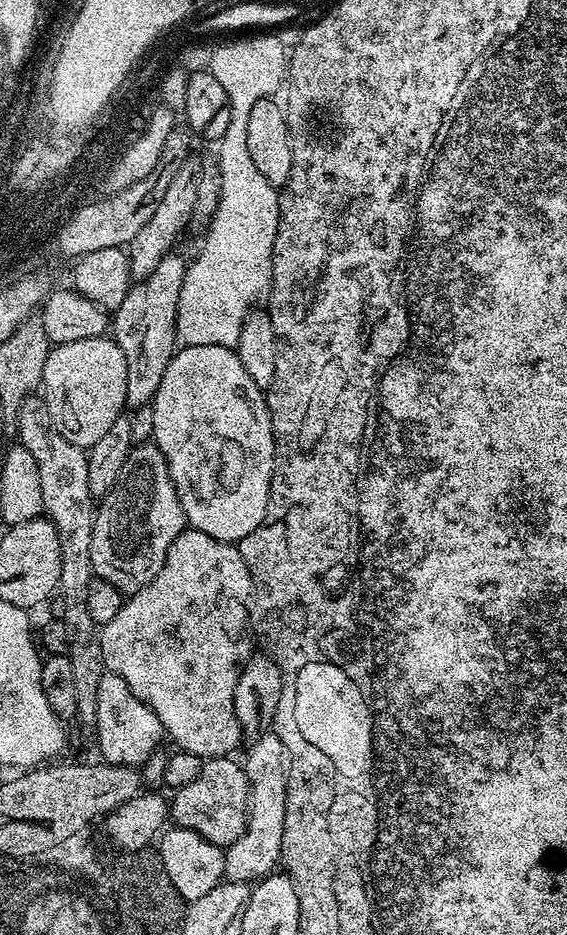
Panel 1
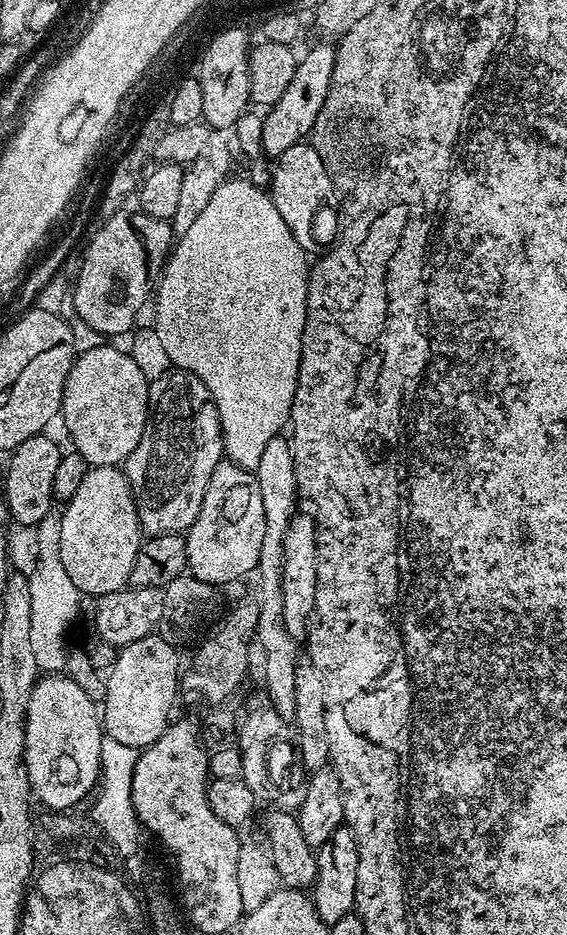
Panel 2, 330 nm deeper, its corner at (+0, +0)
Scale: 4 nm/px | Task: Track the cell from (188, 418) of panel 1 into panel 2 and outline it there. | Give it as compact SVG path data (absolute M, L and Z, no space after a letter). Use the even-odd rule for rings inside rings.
M221 462L214 474L210 474L210 486L206 486L206 498L202 498L202 510L198 510L198 518L194 518L184 536L187 571L211 586L228 584L247 572L255 573L263 533L262 490L258 490L255 475L237 464Z

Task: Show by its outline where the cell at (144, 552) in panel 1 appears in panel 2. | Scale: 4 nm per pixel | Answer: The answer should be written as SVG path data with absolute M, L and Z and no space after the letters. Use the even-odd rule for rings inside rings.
M169 370L162 374L157 380L151 381L148 385L148 421L144 427L142 434L142 442L138 442L138 446L134 446L134 454L130 454L122 465L124 476L128 479L128 485L132 491L132 497L136 503L136 517L140 523L140 531L145 537L149 536L165 536L171 532L177 534L187 533L188 528L194 522L194 518L198 518L198 510L202 510L202 498L206 498L206 486L210 486L210 474L214 474L217 465L222 462L224 456L224 431L220 428L220 419L218 418L218 410L212 401L210 390L206 390L206 386L195 376L189 372L181 372L179 370Z

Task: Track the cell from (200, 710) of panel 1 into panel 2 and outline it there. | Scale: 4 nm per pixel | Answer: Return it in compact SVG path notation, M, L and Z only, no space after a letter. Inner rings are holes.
M267 695L252 696L248 700L248 713L242 716L242 723L238 728L238 747L242 754L242 770L239 779L250 786L250 790L261 801L276 800L280 796L280 779L284 771L294 760L294 744L288 739L293 739L294 732L289 721L284 720L274 708Z

